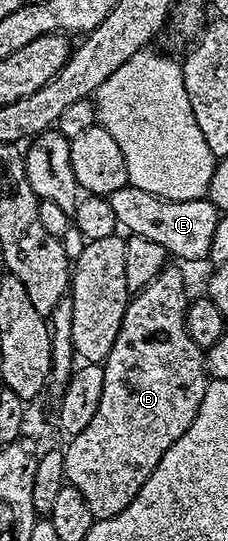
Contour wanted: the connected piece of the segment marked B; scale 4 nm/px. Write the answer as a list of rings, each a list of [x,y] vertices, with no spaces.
[[[175,264],[168,265],[164,268],[145,289],[138,291],[138,293],[128,301],[127,311],[121,324],[121,332],[117,332],[117,340],[113,340],[113,348],[109,352],[107,361],[102,363],[103,375],[105,376],[105,388],[101,388],[101,404],[97,404],[97,413],[93,416],[93,420],[89,420],[89,425],[85,427],[85,432],[81,432],[75,438],[70,439],[63,450],[63,459],[65,460],[63,472],[66,481],[70,483],[70,485],[78,488],[81,496],[85,496],[85,500],[89,504],[91,511],[95,513],[96,519],[117,516],[135,499],[137,492],[141,488],[141,484],[145,484],[145,480],[149,480],[153,468],[157,468],[161,456],[165,452],[169,452],[169,448],[174,442],[181,440],[181,436],[189,428],[189,424],[193,424],[193,420],[199,411],[201,400],[207,391],[209,375],[205,365],[205,354],[201,347],[192,340],[187,331],[189,297],[187,298],[186,292],[183,291],[183,274],[177,267],[172,265]]]

